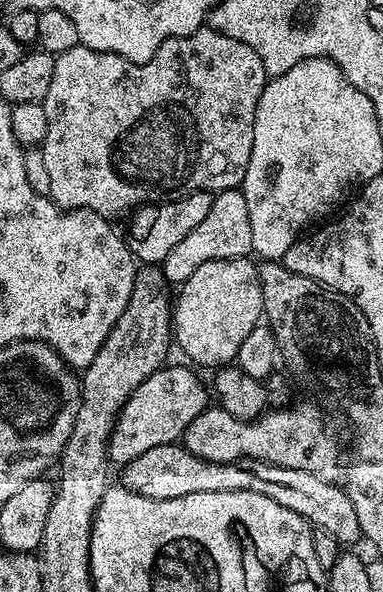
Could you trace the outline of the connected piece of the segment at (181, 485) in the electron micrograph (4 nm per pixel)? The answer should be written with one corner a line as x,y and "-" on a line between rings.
169,442
156,448
148,448
148,452
140,452
140,456
125,463
121,470
121,485
152,500
170,500
190,496
192,492
252,490
284,504
286,508
292,508
294,512
304,516
311,527
328,532
339,544
354,542
360,538
358,513
350,499
349,489
342,487
341,490
336,483
321,478
318,475
321,473
313,469
273,466
270,462
261,462
255,458
241,458
238,462
209,462
192,456
183,445

